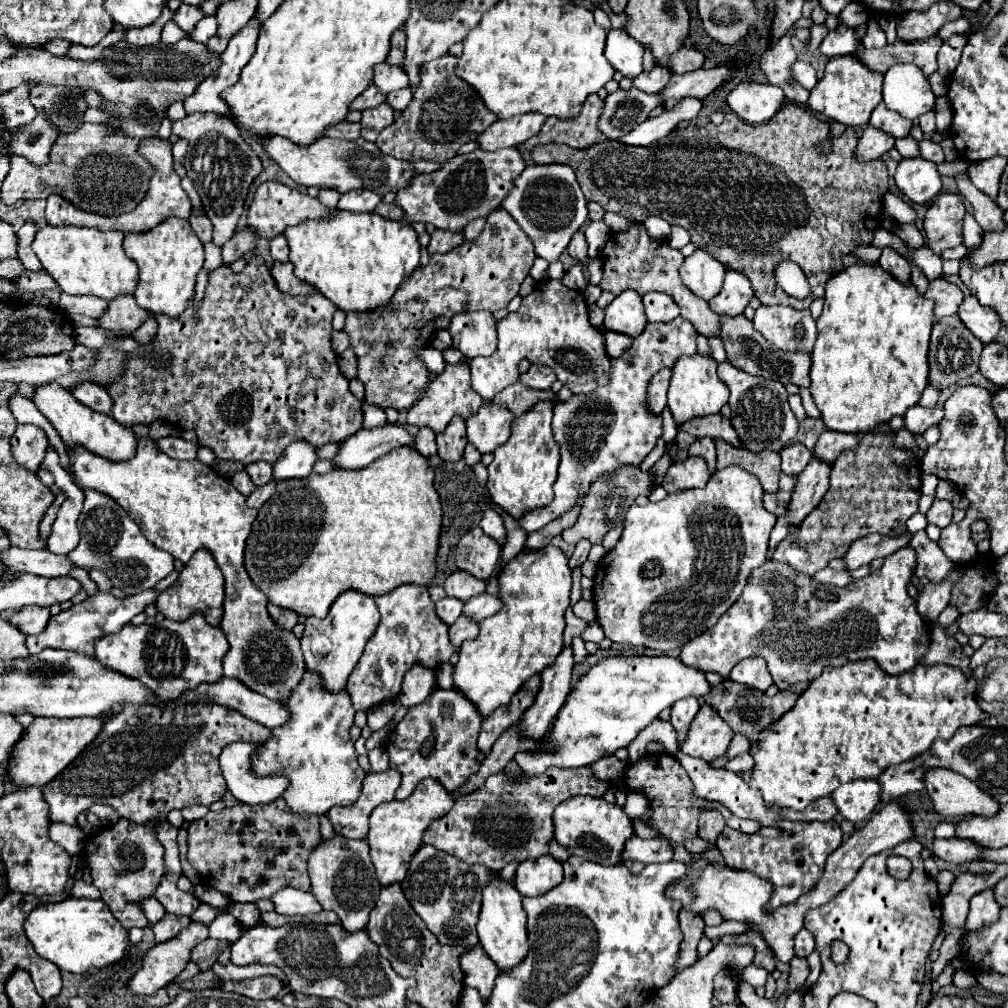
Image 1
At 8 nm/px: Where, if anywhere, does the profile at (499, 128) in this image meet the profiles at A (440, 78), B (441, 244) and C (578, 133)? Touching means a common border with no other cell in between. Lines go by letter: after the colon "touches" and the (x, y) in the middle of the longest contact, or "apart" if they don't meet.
A: touches (485, 129)
B: apart
C: touches (535, 134)

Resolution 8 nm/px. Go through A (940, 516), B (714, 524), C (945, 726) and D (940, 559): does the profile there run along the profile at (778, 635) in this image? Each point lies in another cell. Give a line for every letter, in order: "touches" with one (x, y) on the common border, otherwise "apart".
A: apart
B: touches (729, 606)
C: touches (865, 658)
D: touches (916, 558)

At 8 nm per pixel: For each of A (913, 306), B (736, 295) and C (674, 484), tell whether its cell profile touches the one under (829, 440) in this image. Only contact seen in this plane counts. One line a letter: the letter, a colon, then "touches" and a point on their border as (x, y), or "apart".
A: touches (845, 431)
B: apart
C: apart

